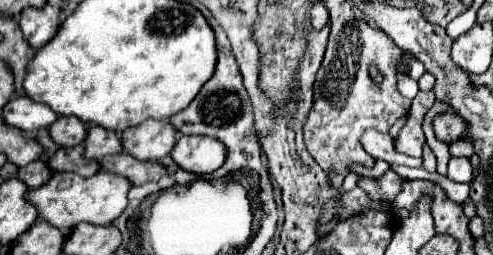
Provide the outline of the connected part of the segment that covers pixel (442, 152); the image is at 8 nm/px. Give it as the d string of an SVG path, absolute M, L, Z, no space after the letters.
M435 102L433 108L427 112L425 116L425 122L423 122L423 132L425 132L425 138L427 138L427 144L429 148L433 150L433 154L437 156L437 172L441 176L447 176L447 162L449 162L449 146L439 142L433 134L433 126L431 126L431 120L437 116L437 112L441 112L441 108L445 108L447 112L453 112L453 108L449 108L447 104L441 104L441 102Z

